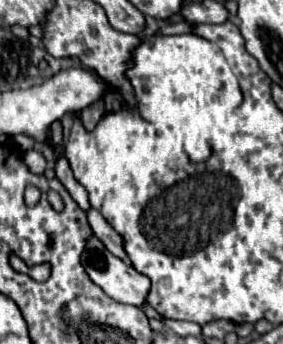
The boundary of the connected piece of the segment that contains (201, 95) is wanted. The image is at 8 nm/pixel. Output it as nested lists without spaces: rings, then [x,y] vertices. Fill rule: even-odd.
[[[153,33],[141,37],[141,41],[131,49],[129,63],[131,67],[125,71],[125,77],[133,87],[139,115],[153,125],[179,129],[177,137],[181,137],[189,161],[207,161],[211,155],[211,141],[205,137],[209,123],[227,117],[227,113],[237,109],[243,101],[239,81],[223,57],[223,51],[195,33]]]

